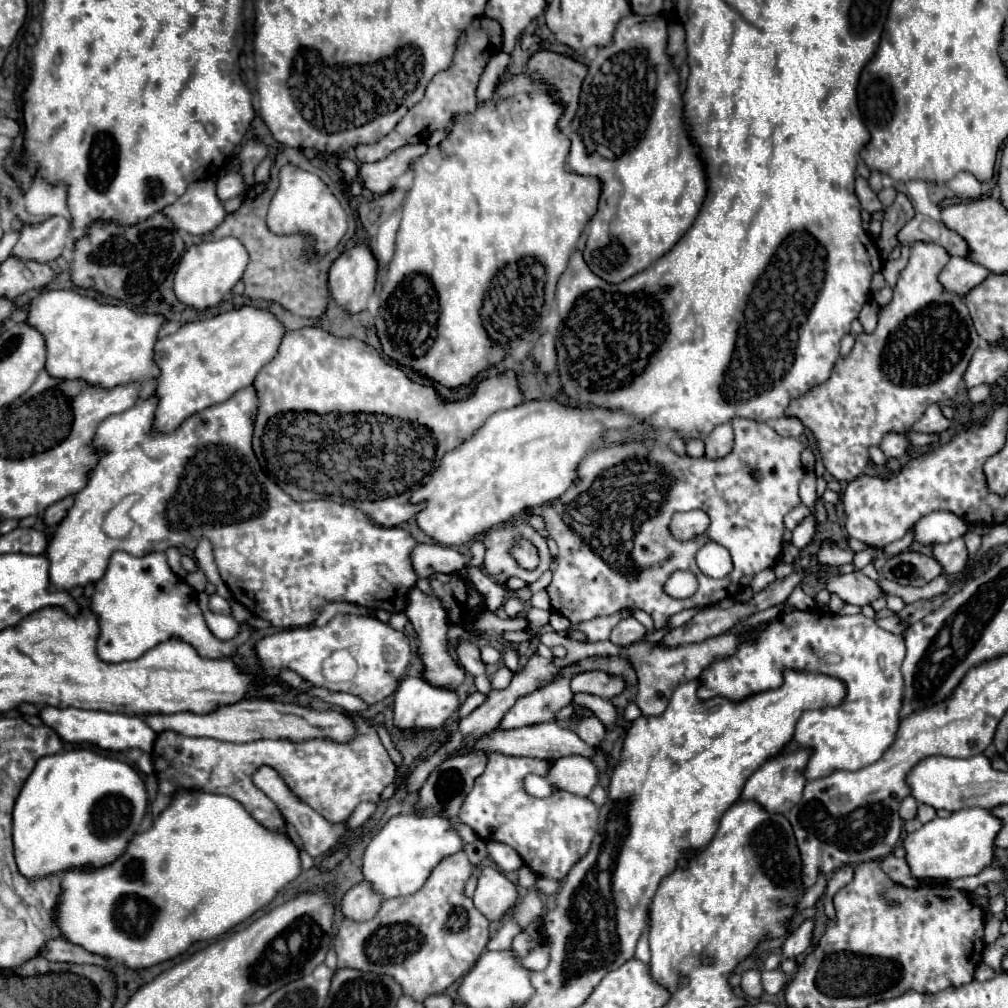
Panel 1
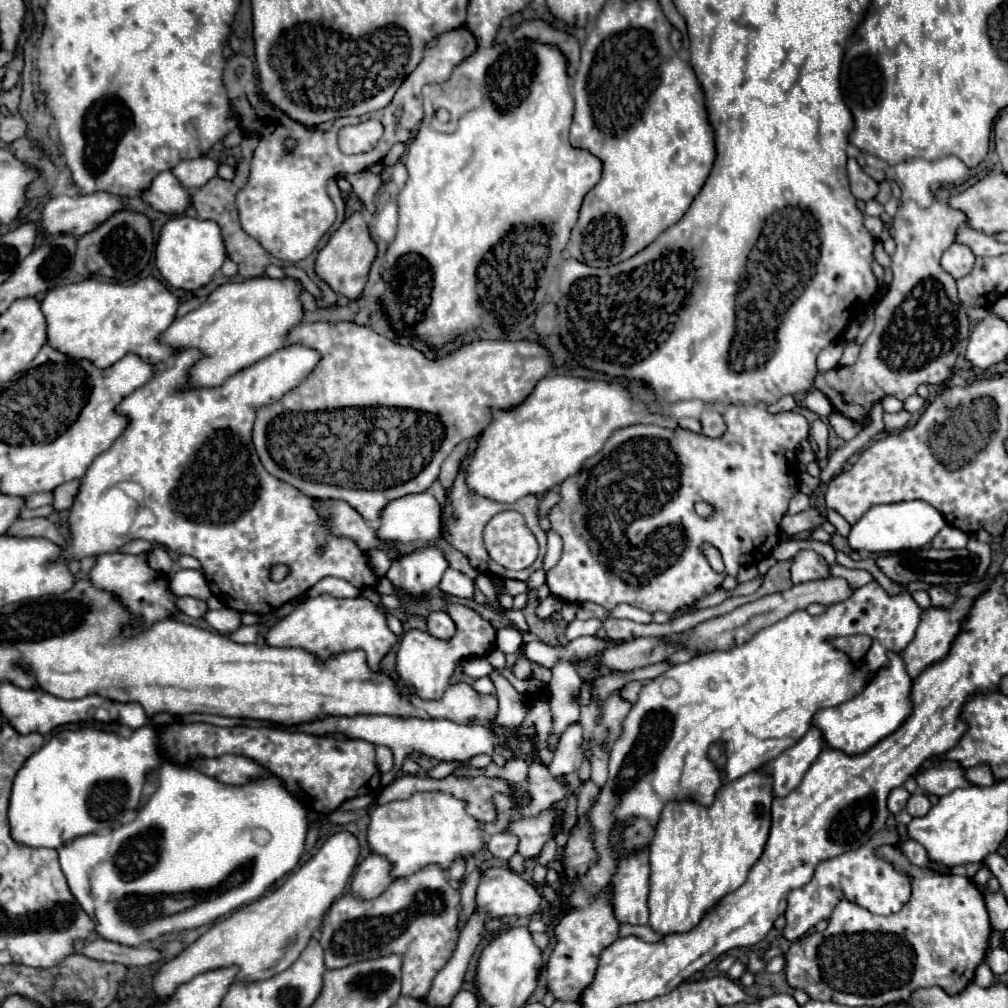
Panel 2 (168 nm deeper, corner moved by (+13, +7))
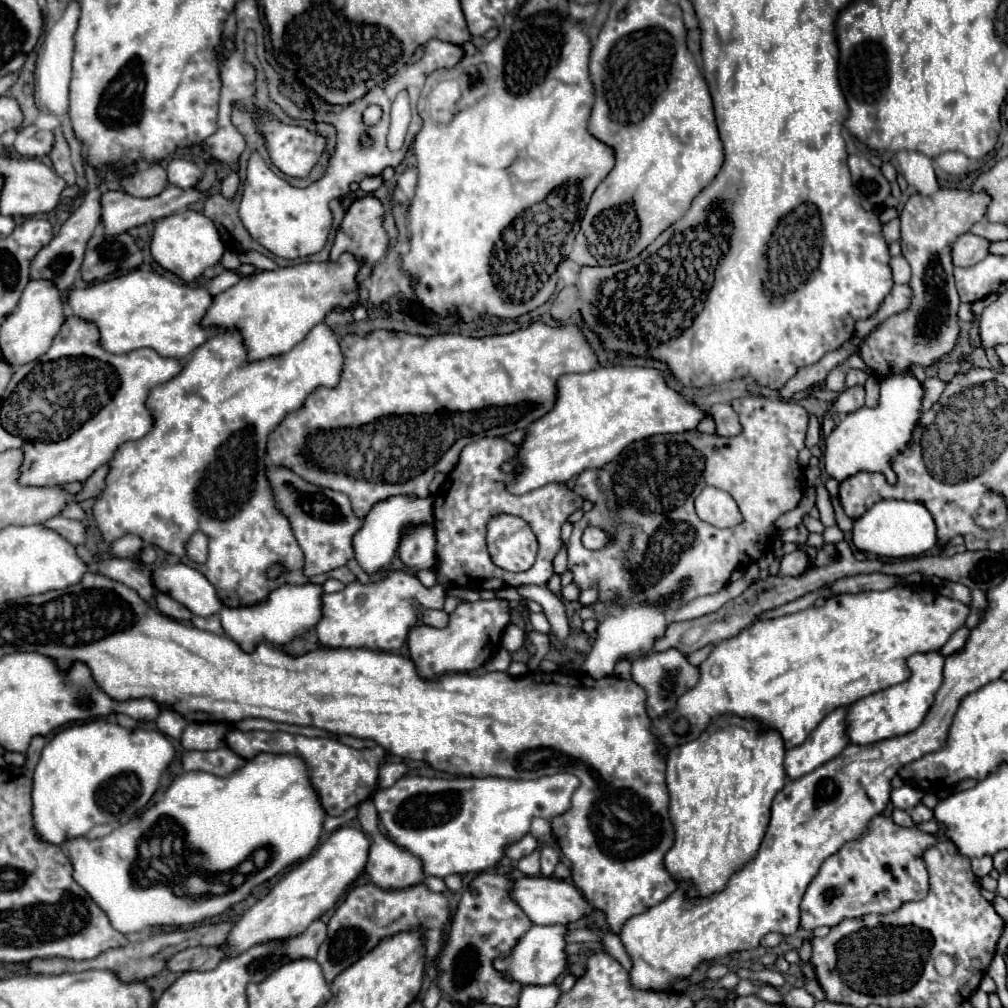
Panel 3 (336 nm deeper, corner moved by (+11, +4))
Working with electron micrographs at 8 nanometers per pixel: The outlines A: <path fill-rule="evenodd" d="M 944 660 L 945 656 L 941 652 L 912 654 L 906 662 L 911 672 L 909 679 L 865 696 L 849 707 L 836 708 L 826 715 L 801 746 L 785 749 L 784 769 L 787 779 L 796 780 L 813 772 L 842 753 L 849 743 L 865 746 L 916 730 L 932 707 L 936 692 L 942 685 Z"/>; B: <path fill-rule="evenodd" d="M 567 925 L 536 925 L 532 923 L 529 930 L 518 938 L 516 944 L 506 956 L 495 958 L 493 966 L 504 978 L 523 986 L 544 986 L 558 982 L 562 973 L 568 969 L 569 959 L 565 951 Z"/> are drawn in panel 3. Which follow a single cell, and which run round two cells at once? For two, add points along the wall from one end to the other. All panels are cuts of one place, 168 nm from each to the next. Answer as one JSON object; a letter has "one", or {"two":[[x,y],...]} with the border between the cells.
{"A":{"two":[[847,707],[844,718],[844,731],[849,742]]},"B":"one"}

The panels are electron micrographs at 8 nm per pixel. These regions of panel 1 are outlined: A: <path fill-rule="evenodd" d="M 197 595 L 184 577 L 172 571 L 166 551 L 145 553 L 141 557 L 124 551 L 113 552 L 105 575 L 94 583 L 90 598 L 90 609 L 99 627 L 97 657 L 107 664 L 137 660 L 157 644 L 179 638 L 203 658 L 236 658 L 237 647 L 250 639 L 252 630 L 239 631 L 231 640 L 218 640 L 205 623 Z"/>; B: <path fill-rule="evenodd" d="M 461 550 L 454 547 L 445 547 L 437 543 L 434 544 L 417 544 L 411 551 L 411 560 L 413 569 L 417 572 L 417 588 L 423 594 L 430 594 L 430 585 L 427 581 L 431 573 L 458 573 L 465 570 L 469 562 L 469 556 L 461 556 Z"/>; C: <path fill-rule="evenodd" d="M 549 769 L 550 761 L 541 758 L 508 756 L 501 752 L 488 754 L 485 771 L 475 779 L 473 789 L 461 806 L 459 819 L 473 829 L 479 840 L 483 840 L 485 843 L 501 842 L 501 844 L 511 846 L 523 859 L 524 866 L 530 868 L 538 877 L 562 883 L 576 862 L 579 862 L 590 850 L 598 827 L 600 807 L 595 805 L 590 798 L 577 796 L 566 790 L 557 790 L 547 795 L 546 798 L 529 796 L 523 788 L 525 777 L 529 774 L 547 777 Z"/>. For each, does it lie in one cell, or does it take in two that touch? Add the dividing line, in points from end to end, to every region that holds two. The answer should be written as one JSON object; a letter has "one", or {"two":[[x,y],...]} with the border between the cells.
{"A":"one","B":"one","C":"one"}

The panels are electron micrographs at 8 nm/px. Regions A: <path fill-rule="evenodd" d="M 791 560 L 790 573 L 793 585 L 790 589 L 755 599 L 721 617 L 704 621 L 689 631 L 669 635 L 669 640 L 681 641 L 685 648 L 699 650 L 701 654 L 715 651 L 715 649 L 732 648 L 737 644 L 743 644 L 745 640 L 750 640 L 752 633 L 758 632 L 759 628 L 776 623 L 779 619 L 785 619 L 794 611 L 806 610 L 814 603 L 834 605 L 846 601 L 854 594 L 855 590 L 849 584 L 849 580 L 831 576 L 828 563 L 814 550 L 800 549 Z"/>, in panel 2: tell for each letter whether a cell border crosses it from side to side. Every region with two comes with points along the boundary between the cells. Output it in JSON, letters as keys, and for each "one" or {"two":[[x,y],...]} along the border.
{"A":{"two":[[830,576],[823,575],[793,584]]}}

